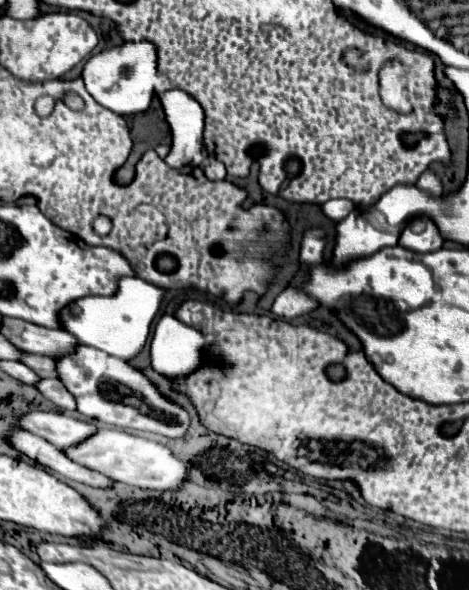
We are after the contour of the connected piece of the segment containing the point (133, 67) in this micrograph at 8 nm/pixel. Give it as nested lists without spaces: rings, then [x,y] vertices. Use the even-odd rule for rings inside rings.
[[[124,42],[114,48],[106,48],[100,54],[94,54],[82,70],[82,80],[90,96],[104,108],[124,116],[138,114],[150,108],[154,96],[154,82],[158,78],[156,70],[156,46],[152,42]]]

